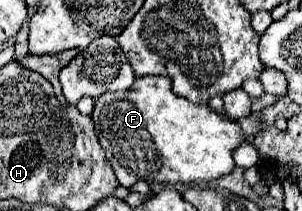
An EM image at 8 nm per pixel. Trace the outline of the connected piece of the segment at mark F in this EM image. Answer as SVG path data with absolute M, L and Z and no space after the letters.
M144 75L134 85L120 93L104 93L96 99L92 121L96 135L106 151L116 179L122 187L132 187L136 181L158 181L158 183L206 183L224 177L236 169L232 159L234 149L244 141L242 127L228 119L224 113L212 111L208 105L196 105L180 95L172 93L172 79L160 75Z

